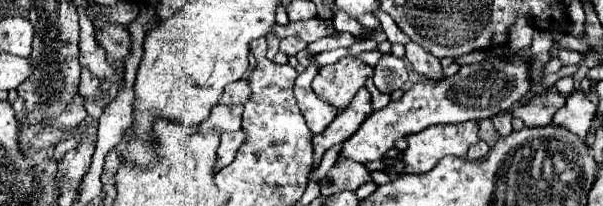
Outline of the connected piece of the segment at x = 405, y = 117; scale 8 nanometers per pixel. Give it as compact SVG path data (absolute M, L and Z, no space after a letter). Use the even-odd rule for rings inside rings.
M496 47L490 51L486 61L462 65L454 77L442 79L440 83L432 83L432 79L420 79L412 85L404 95L396 101L390 101L384 109L374 111L360 129L344 141L340 151L342 157L350 157L358 163L368 163L382 159L388 149L394 147L394 141L400 137L408 137L432 125L448 125L448 123L462 123L462 121L478 121L488 119L500 113L510 111L528 91L530 91L530 49L504 49ZM512 57L526 57L522 65L512 65L508 59Z

